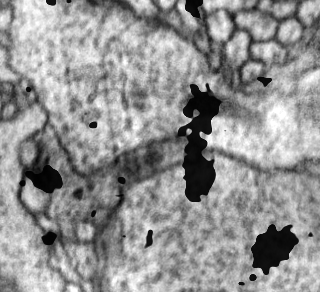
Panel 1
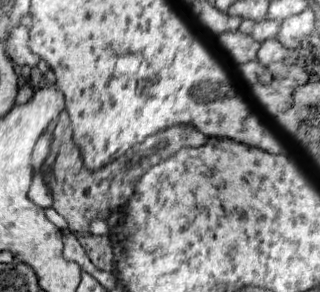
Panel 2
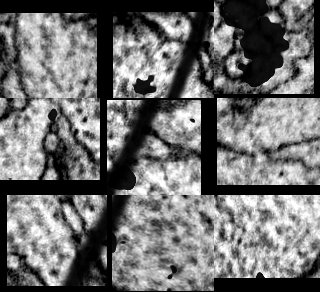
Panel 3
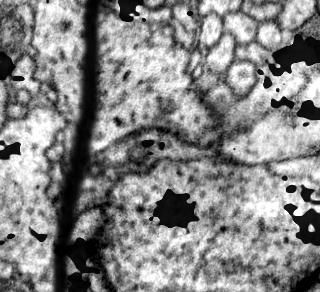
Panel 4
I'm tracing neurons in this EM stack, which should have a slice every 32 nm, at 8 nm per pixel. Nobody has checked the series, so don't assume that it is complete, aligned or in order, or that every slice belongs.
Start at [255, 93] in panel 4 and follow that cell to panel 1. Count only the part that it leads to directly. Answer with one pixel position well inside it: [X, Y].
[285, 77]

